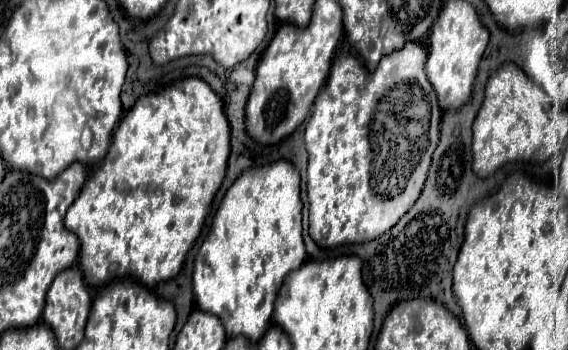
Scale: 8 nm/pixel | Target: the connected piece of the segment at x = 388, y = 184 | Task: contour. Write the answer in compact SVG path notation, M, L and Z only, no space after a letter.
M407 41L399 51L393 51L391 55L385 55L383 61L379 61L375 71L369 71L365 67L365 61L355 53L339 53L333 61L329 79L325 87L319 91L313 103L311 117L305 127L305 147L309 153L309 169L307 169L307 199L309 199L309 235L319 247L337 247L337 245L353 245L353 243L367 243L389 231L417 201L423 183L427 179L429 167L431 167L431 155L439 145L439 125L441 125L441 107L437 103L437 95L425 75L425 63L427 63L427 47L419 41Z

